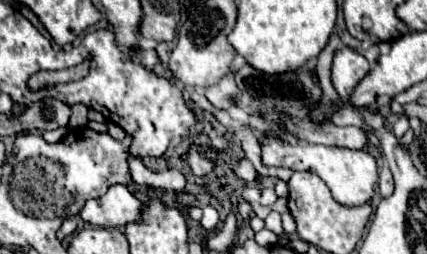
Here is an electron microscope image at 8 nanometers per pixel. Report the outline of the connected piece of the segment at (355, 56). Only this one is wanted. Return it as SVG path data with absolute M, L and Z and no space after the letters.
M342 46L336 50L334 62L332 62L332 84L342 100L350 96L352 88L368 74L368 70L370 70L368 60L356 50L348 46Z

